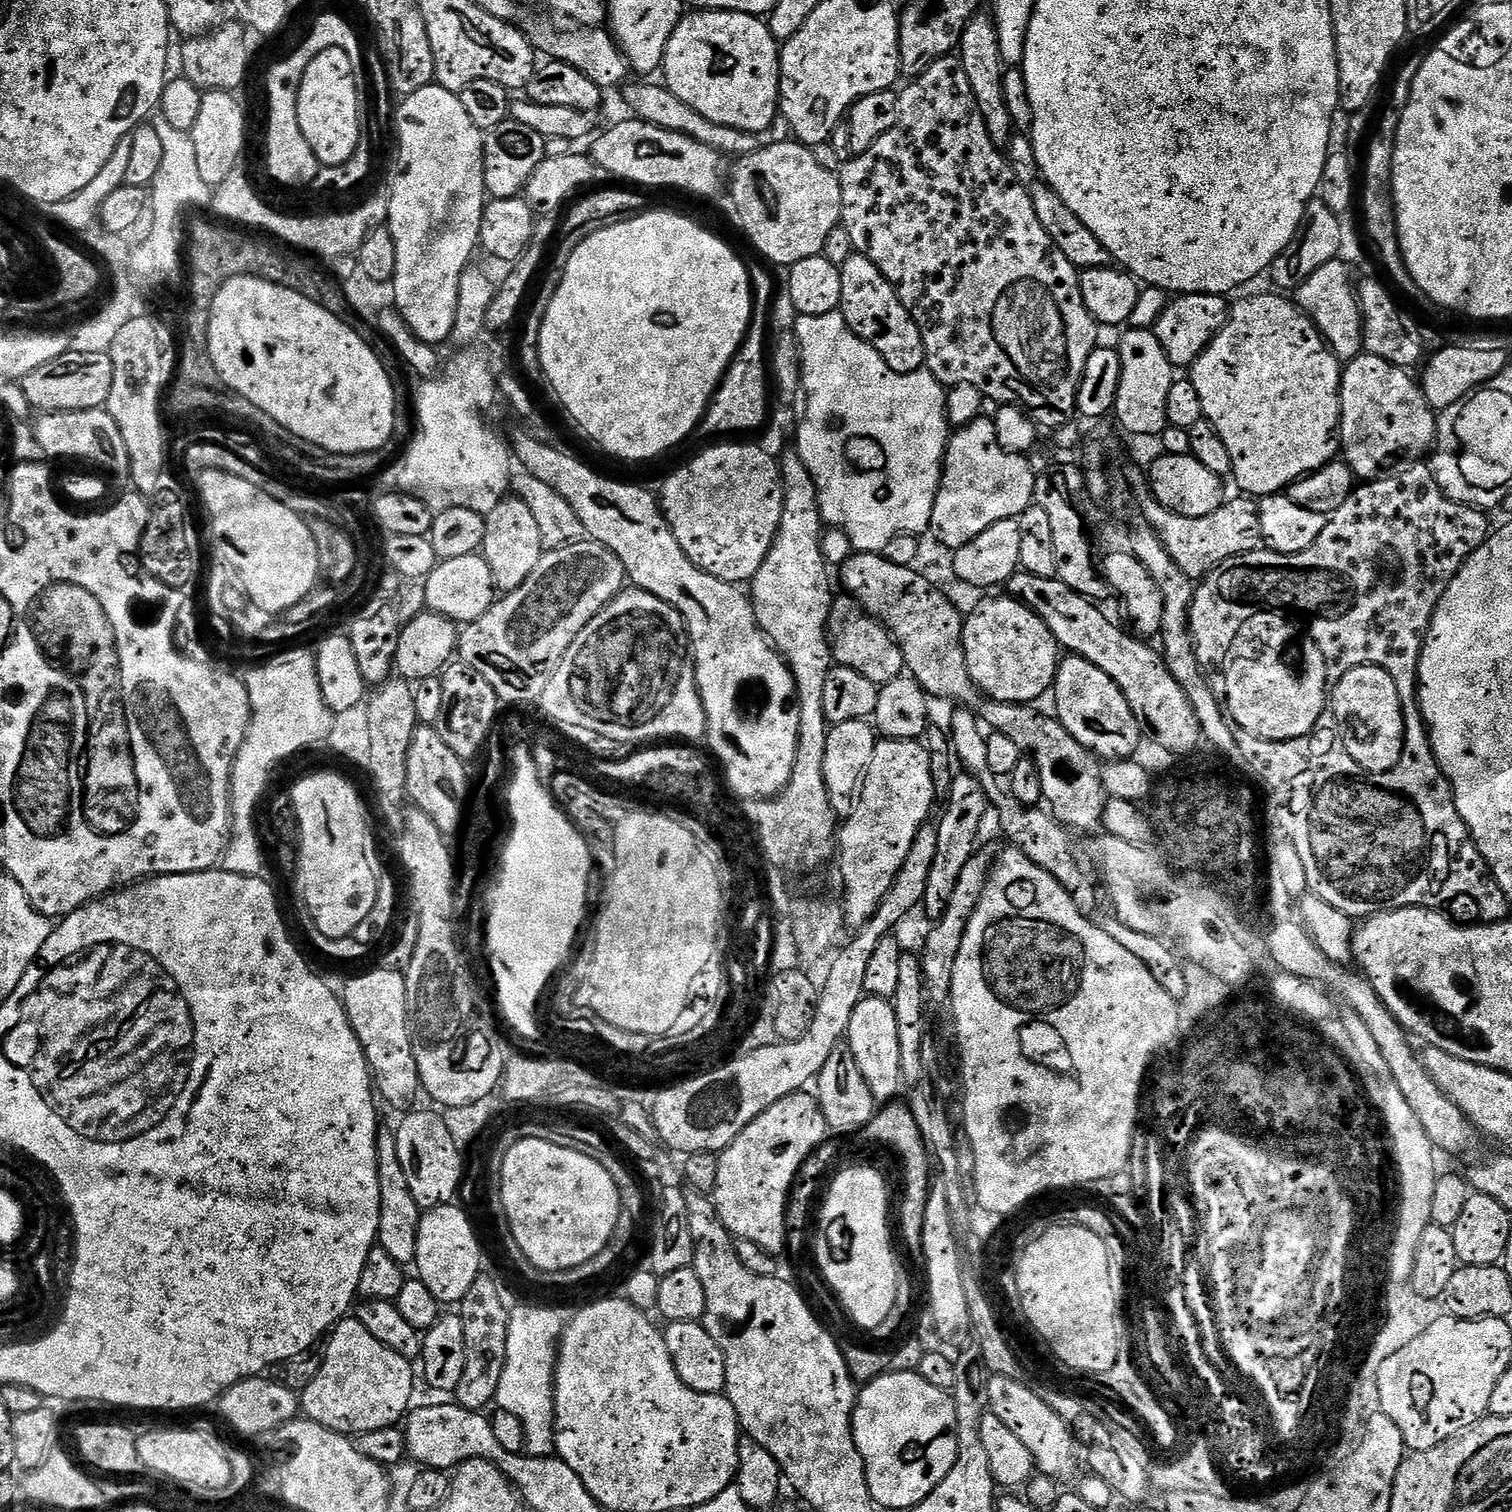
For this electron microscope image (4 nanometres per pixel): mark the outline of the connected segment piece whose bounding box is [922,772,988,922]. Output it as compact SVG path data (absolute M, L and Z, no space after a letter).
M965 772L953 775L951 789L945 799L946 808L937 821L938 845L934 863L930 868L929 881L926 882L926 894L923 896L922 910L935 922L943 916L944 910L958 883L960 871L978 849L978 834L986 816L988 800L983 783Z

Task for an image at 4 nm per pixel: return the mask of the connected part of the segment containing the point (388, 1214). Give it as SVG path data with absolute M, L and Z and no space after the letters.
M381 1127L376 1135L378 1150L378 1186L379 1186L379 1234L377 1243L395 1261L402 1266L411 1265L416 1259L417 1230L420 1225L422 1209L410 1192L406 1174L398 1159L398 1148L395 1131Z

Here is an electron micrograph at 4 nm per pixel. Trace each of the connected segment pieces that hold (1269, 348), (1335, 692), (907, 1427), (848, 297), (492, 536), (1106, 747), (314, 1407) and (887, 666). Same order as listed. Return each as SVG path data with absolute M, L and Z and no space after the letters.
M1276 294L1280 296L1248 296L1245 300L1240 300L1237 304L1233 303L1228 310L1228 317L1226 322L1222 326L1222 330L1218 330L1218 334L1210 342L1210 346L1206 346L1206 350L1202 350L1200 357L1193 362L1190 369L1190 379L1194 390L1198 390L1198 398L1202 402L1202 410L1204 411L1204 419L1211 422L1214 426L1214 430L1218 430L1218 438L1222 438L1222 443L1226 445L1226 451L1230 454L1230 462L1232 463L1232 475L1231 479L1236 480L1236 484L1241 488L1243 495L1248 498L1263 498L1265 496L1274 496L1283 493L1289 488L1296 480L1300 480L1303 476L1309 476L1310 473L1318 471L1322 466L1331 464L1333 460L1337 459L1338 453L1341 451L1340 447L1340 374L1342 371L1342 361L1330 351L1327 342L1325 342L1323 336L1321 336L1320 331L1314 326L1314 322L1309 318L1304 311L1297 306L1295 302L1291 299L1288 300L1287 295Z
M1358 666L1343 674L1341 680L1330 688L1330 716L1334 724L1343 729L1348 737L1350 758L1364 771L1370 774L1382 774L1394 770L1404 753L1404 711L1402 702L1398 702L1398 690L1394 687L1394 678L1378 666Z
M891 1372L859 1389L852 1437L864 1459L870 1494L881 1509L912 1510L950 1473L958 1458L955 1402L914 1372Z
M853 254L840 265L842 274L842 298L838 311L844 315L848 329L862 338L895 372L918 372L925 367L924 343L922 334L910 318L906 306L898 298L894 286L886 282L882 270L870 262L870 258Z
M509 494L502 502L498 502L498 506L494 506L494 510L490 510L490 514L484 517L484 520L482 555L488 561L497 585L519 584L531 574L534 566L538 566L540 557L546 551L542 546L542 534L538 531L538 522L535 521L534 514L527 508L526 502L522 502L515 494Z
M1071 654L1065 655L1056 669L1055 682L1052 687L1054 694L1054 714L1060 724L1069 730L1071 736L1083 748L1087 749L1099 759L1111 762L1114 760L1127 760L1134 756L1134 752L1139 748L1140 742L1144 740L1144 731L1134 717L1130 704L1126 701L1122 690L1117 686L1108 674L1103 673L1081 656Z
M355 1318L341 1320L327 1337L327 1344L328 1349L323 1349L320 1369L314 1382L310 1382L310 1386L306 1386L302 1393L303 1415L330 1430L345 1434L359 1434L399 1425L409 1411L411 1386L417 1377L417 1373L412 1371L413 1361L390 1350L390 1346L382 1346L382 1342L378 1342L378 1338L374 1338L374 1334L370 1334L370 1330L366 1330L366 1326L362 1326L362 1322Z
M847 594L837 595L833 599L832 613L828 616L828 642L832 659L839 667L858 670L862 678L870 678L870 682L877 686L894 682L894 678L905 671L902 650L892 639L888 629Z

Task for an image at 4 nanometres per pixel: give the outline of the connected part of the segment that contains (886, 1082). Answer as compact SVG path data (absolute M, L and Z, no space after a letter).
M870 995L860 999L858 1006L854 1006L854 1014L850 1014L846 1047L854 1054L854 1062L858 1062L858 1070L862 1070L862 1078L866 1078L872 1097L877 1102L895 1101L906 1081L900 1069L902 1049L898 1046L898 1018L894 1018L891 1000Z

